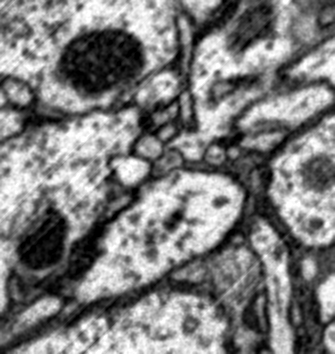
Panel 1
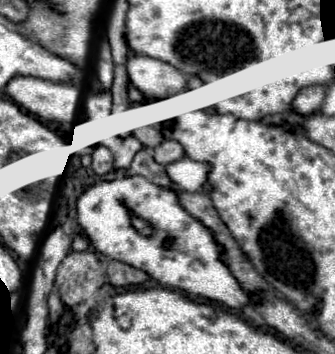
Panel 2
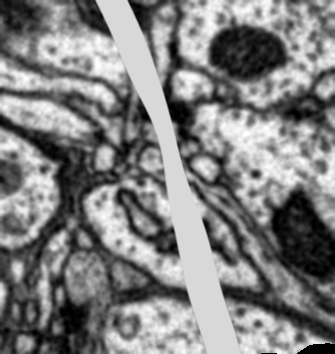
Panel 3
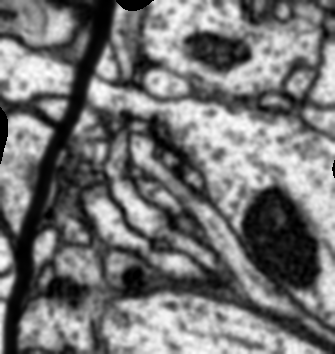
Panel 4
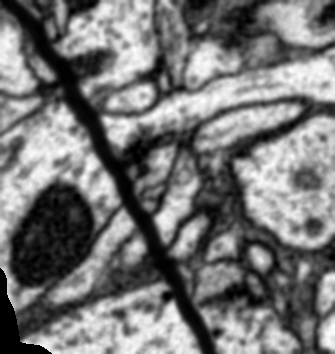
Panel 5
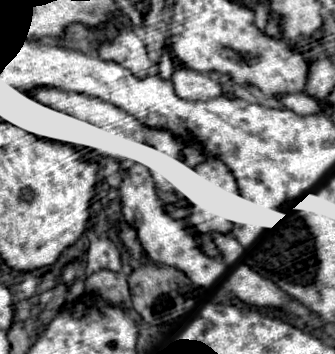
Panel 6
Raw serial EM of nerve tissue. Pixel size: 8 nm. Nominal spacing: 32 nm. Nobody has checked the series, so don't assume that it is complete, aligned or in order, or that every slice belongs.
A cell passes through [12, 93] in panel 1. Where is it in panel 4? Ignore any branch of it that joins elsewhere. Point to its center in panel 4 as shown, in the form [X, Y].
[297, 87]

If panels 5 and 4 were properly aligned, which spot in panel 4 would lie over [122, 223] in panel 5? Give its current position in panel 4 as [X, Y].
[217, 231]

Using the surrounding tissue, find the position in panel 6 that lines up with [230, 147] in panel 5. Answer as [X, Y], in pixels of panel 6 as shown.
[96, 154]

